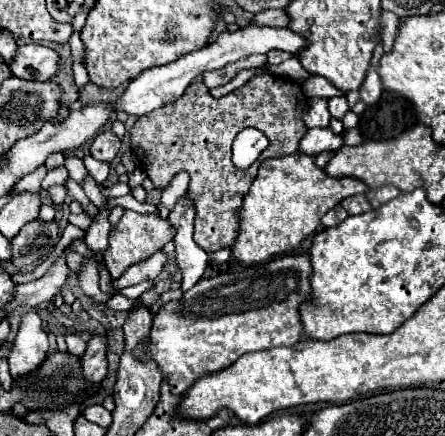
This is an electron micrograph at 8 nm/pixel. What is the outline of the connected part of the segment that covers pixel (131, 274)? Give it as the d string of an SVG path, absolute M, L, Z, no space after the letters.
M158 251L156 255L152 255L152 257L148 257L148 259L140 261L140 263L136 263L136 265L132 265L120 279L112 281L114 289L124 289L124 287L142 283L144 279L154 281L154 279L160 275L160 271L164 269L166 259L168 259L166 253L164 253L164 251Z

